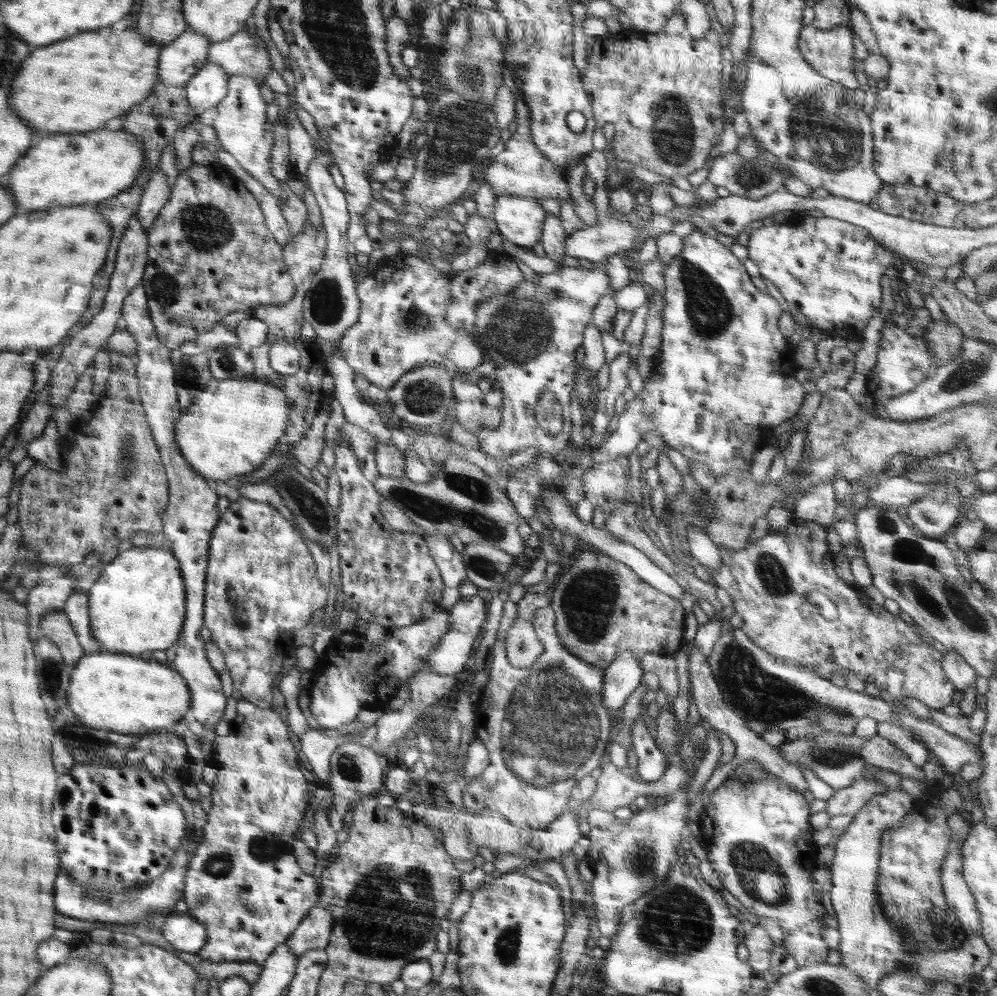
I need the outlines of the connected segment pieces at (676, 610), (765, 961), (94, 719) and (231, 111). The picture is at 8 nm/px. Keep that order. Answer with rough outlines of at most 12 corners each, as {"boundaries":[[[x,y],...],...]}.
{"boundaries":[[[594,548],[549,606],[568,653],[673,655],[686,611]],[[762,926],[745,932],[754,974],[771,970],[776,945]],[[88,595],[63,608],[84,650],[67,705],[88,727],[135,736],[190,718],[172,666],[91,653]],[[232,74],[212,127],[223,150],[281,205],[264,81]]]}

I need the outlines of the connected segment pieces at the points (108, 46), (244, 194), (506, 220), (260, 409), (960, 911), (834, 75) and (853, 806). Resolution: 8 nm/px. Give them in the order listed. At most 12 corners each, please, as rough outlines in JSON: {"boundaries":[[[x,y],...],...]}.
{"boundaries":[[[80,32],[32,52],[12,108],[95,131],[159,82],[158,43]],[[194,164],[149,228],[160,345],[288,305],[283,248],[240,178]],[[502,195],[493,220],[501,237],[532,248],[546,210],[535,198]],[[212,378],[174,426],[208,484],[256,471],[288,426],[284,391]],[[955,841],[940,868],[945,901],[969,936],[980,935],[980,913],[962,874]],[[801,29],[798,50],[818,74],[848,90],[853,30]],[[876,778],[857,779],[826,799],[833,816],[855,815],[874,794],[890,791]]]}

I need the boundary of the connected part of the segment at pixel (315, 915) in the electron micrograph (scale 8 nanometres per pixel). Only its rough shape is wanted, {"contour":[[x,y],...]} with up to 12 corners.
{"contour":[[320,901],[284,940],[300,956],[328,946],[332,913]]}

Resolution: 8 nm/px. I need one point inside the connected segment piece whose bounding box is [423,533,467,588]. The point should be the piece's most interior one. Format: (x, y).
(453, 573)

